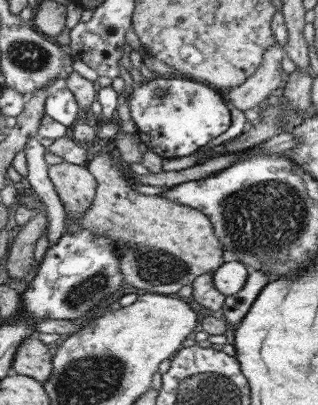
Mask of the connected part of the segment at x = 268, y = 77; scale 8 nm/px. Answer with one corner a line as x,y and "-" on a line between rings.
274,43
261,57
256,71
242,84
229,89
228,101
234,109
246,111
256,107
262,99
266,99
270,91
274,91
284,82
284,74
280,68
280,60
284,55
281,45

